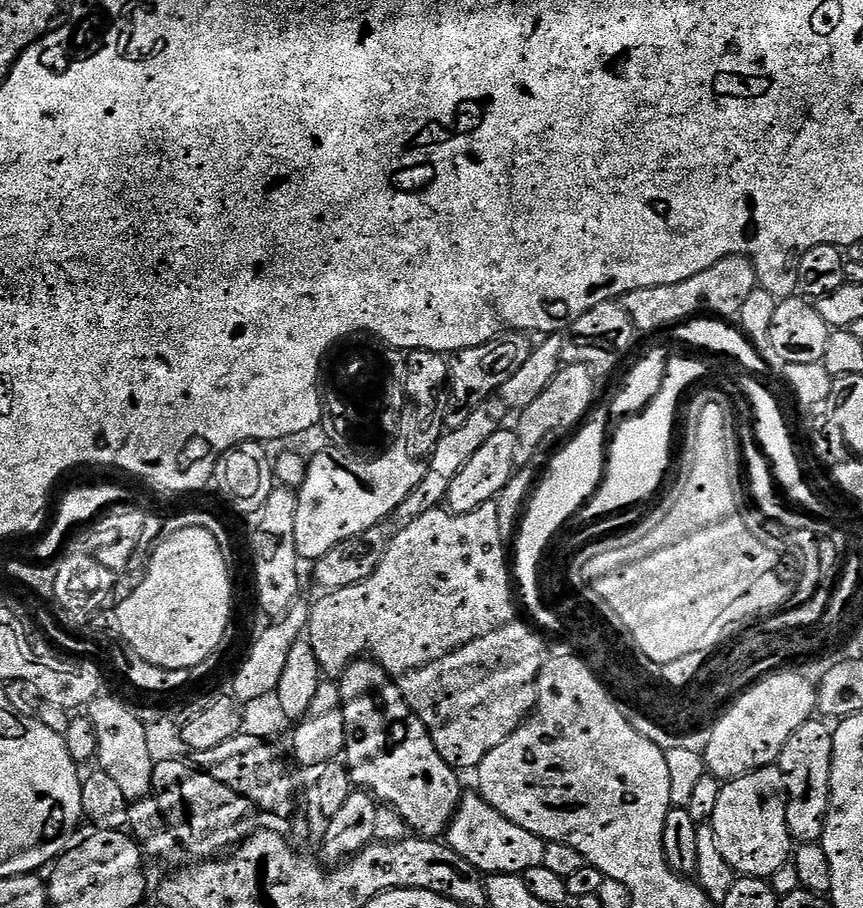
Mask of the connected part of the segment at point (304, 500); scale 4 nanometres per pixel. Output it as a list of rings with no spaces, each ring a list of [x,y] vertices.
[[[395,443],[388,447],[390,448],[373,460],[363,460],[362,457],[355,456],[352,452],[343,452],[340,448],[324,448],[321,452],[314,453],[312,460],[310,456],[306,464],[304,481],[298,485],[298,514],[294,518],[294,542],[301,561],[320,560],[342,541],[354,539],[364,529],[383,525],[388,520],[387,516],[392,516],[422,482],[425,461],[417,456],[407,443]]]

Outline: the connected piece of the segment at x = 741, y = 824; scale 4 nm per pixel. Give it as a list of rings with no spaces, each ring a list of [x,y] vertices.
[[[779,767],[760,768],[757,772],[747,772],[744,776],[735,777],[721,787],[718,794],[718,806],[714,806],[714,814],[710,821],[714,830],[714,839],[719,853],[740,876],[759,876],[771,878],[784,864],[789,863],[794,851],[794,841],[786,826],[786,806],[788,791],[783,774]]]

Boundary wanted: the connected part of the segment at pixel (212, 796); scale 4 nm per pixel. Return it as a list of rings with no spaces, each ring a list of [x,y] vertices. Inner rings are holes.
[[[157,759],[152,769],[152,794],[162,810],[164,821],[168,823],[168,827],[180,839],[185,849],[191,855],[193,852],[196,858],[216,858],[243,844],[253,832],[257,831],[258,824],[252,817],[254,805],[242,794],[230,790],[230,786],[222,786],[222,782],[210,778],[191,763],[188,764],[183,764],[180,760]]]

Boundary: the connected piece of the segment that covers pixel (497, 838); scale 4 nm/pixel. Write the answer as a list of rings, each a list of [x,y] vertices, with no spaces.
[[[465,793],[446,833],[446,842],[482,874],[510,873],[523,875],[526,869],[543,865],[546,842],[540,836],[510,822],[486,803],[479,793]]]

